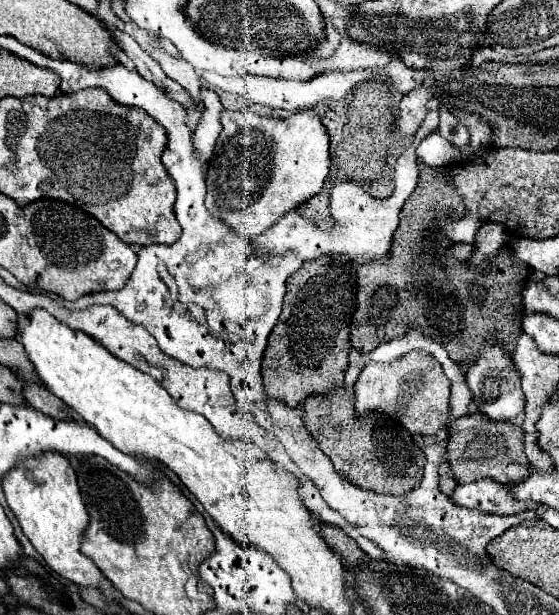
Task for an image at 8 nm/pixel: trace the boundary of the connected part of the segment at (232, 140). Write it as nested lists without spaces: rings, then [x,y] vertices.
[[[313,109],[289,119],[259,117],[249,111],[223,111],[223,131],[209,157],[205,205],[239,237],[255,237],[287,211],[315,197],[329,175],[329,135]]]

